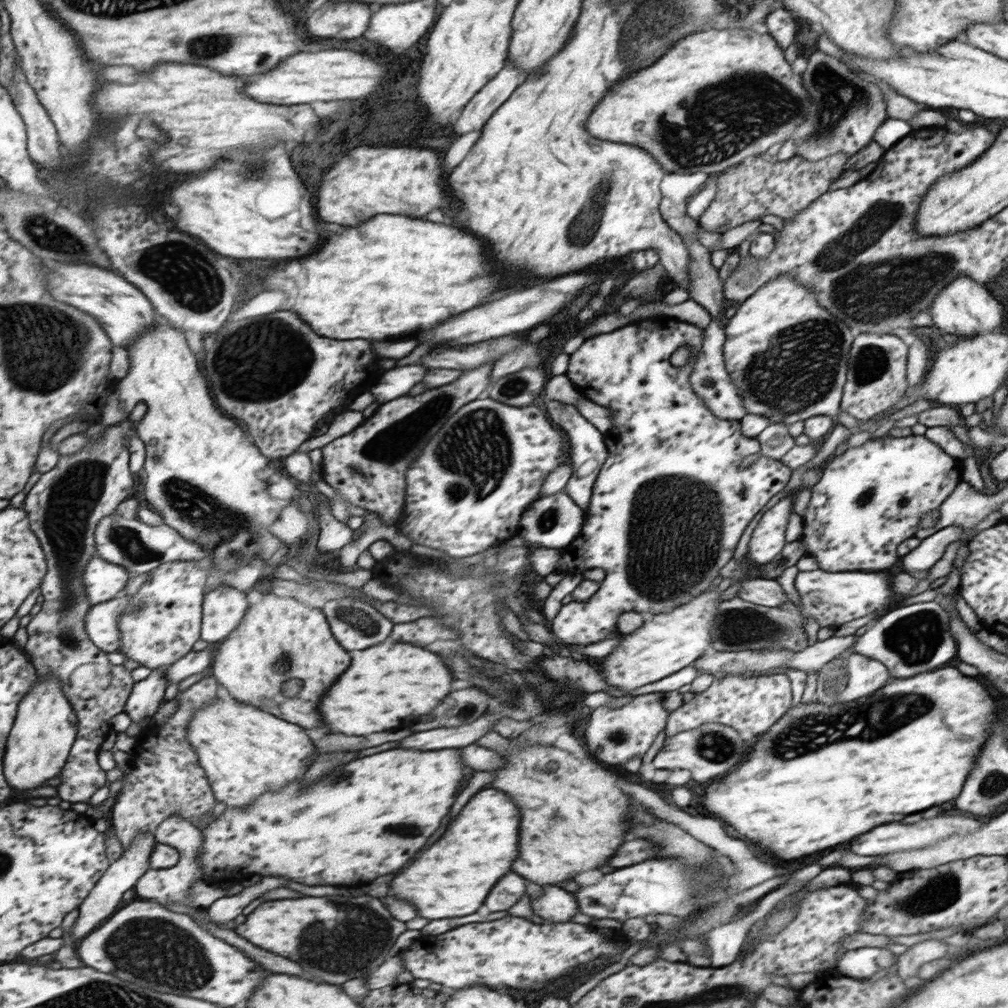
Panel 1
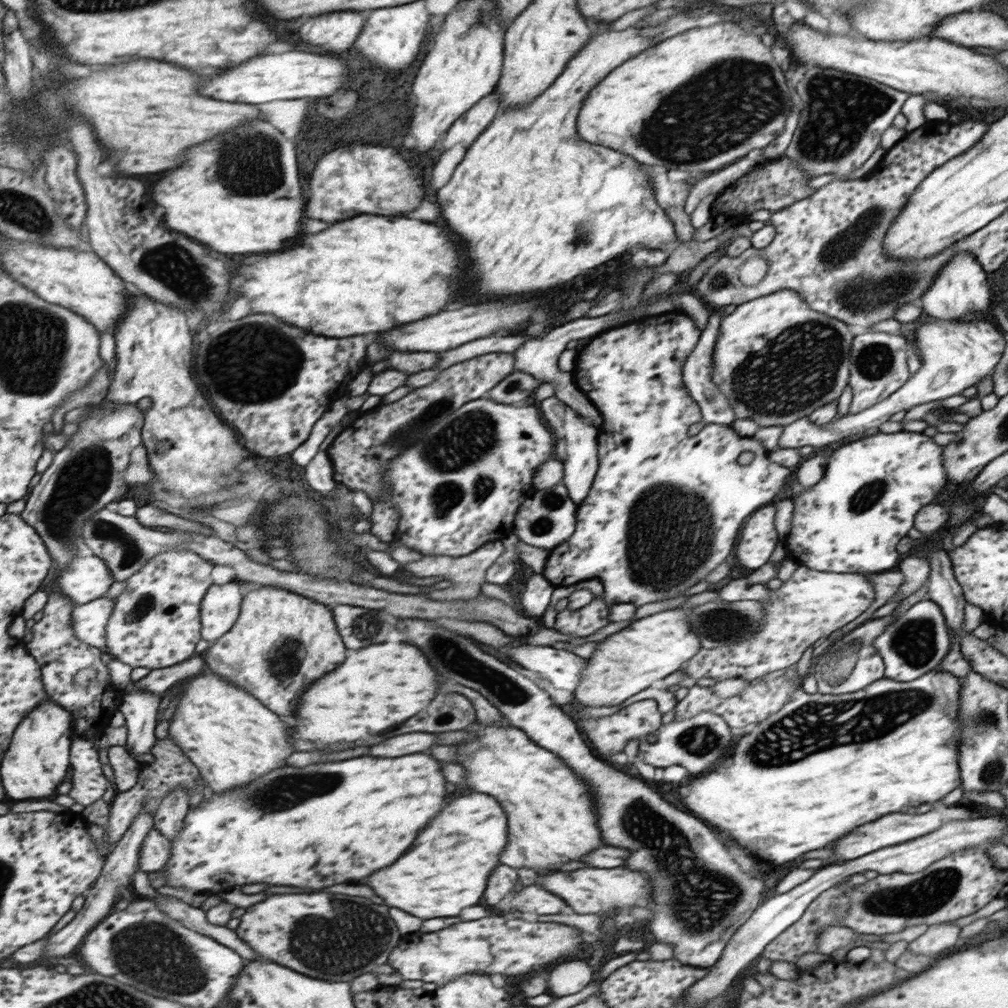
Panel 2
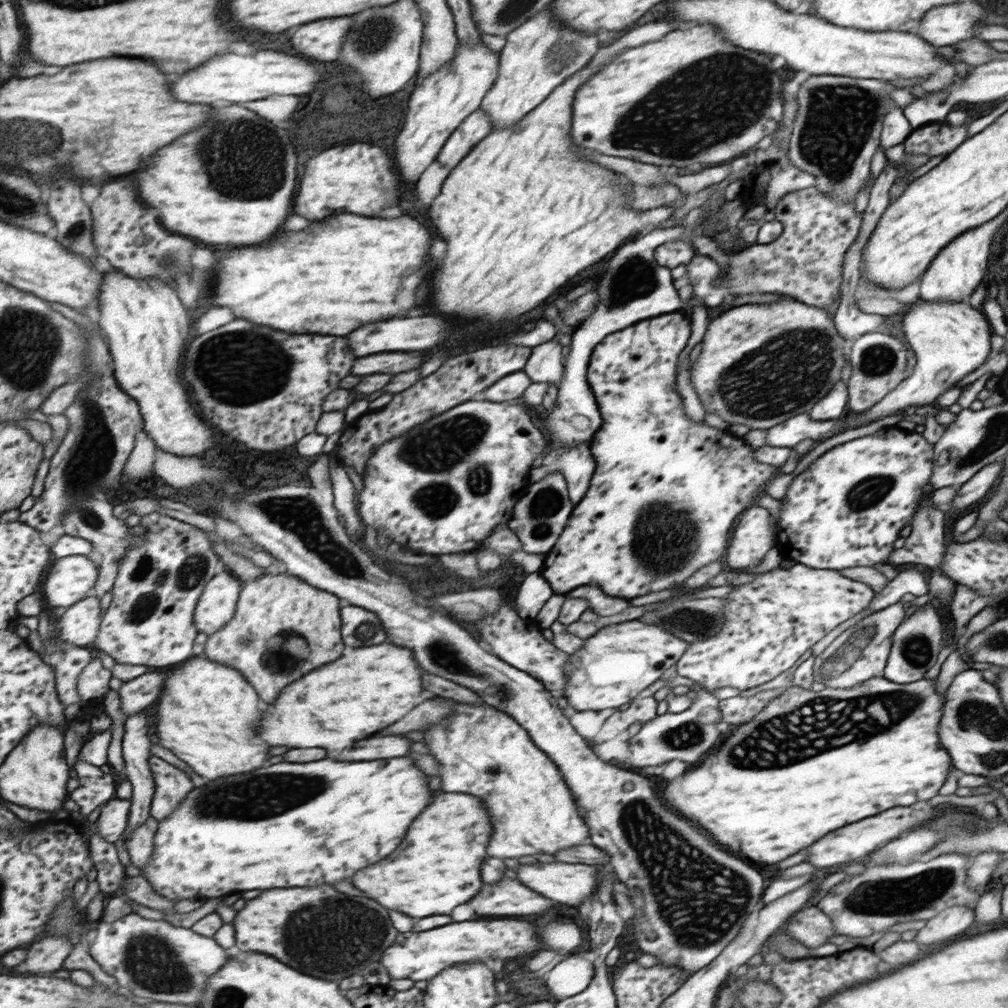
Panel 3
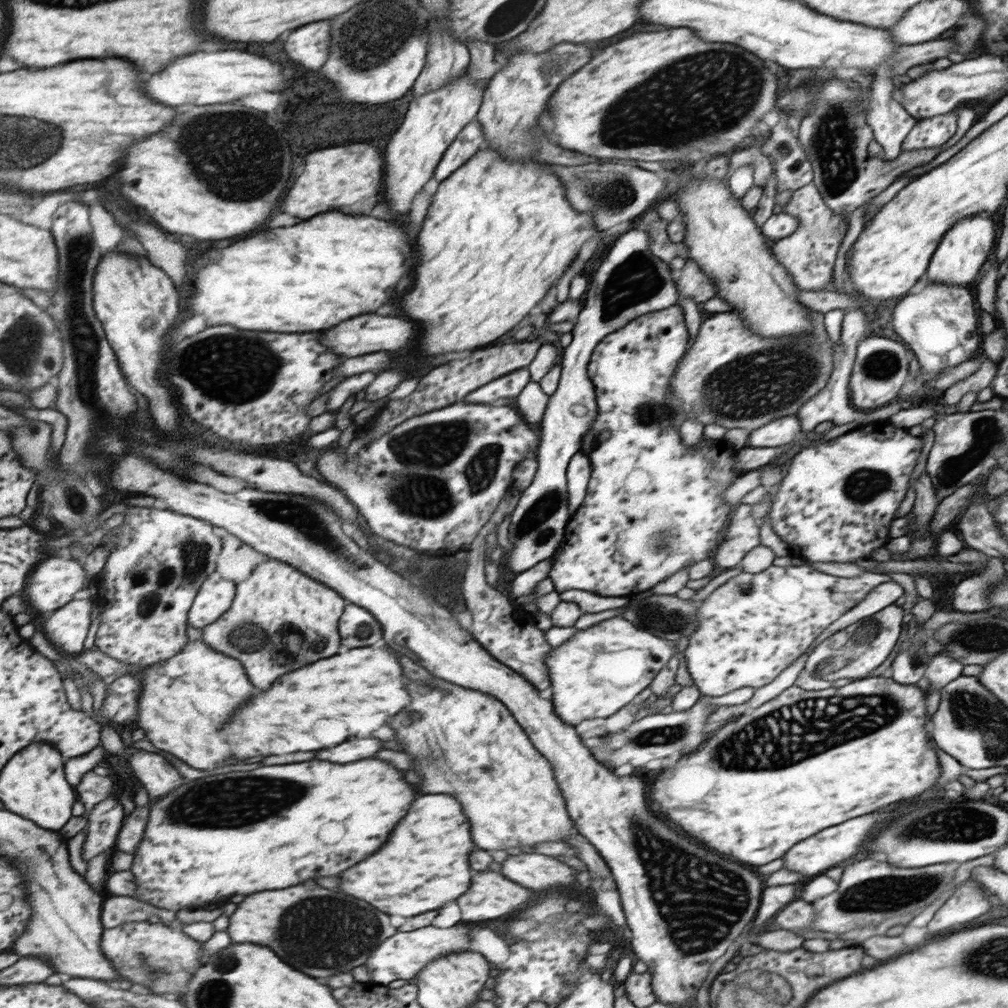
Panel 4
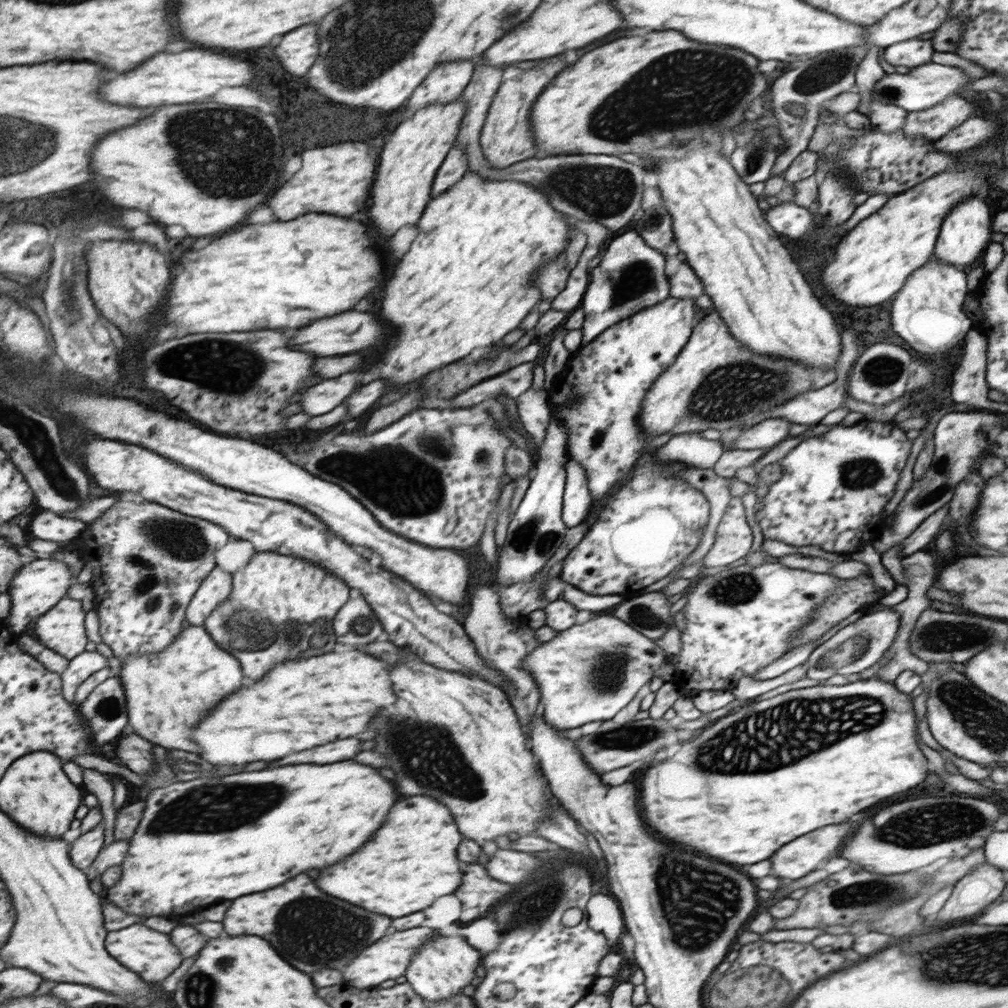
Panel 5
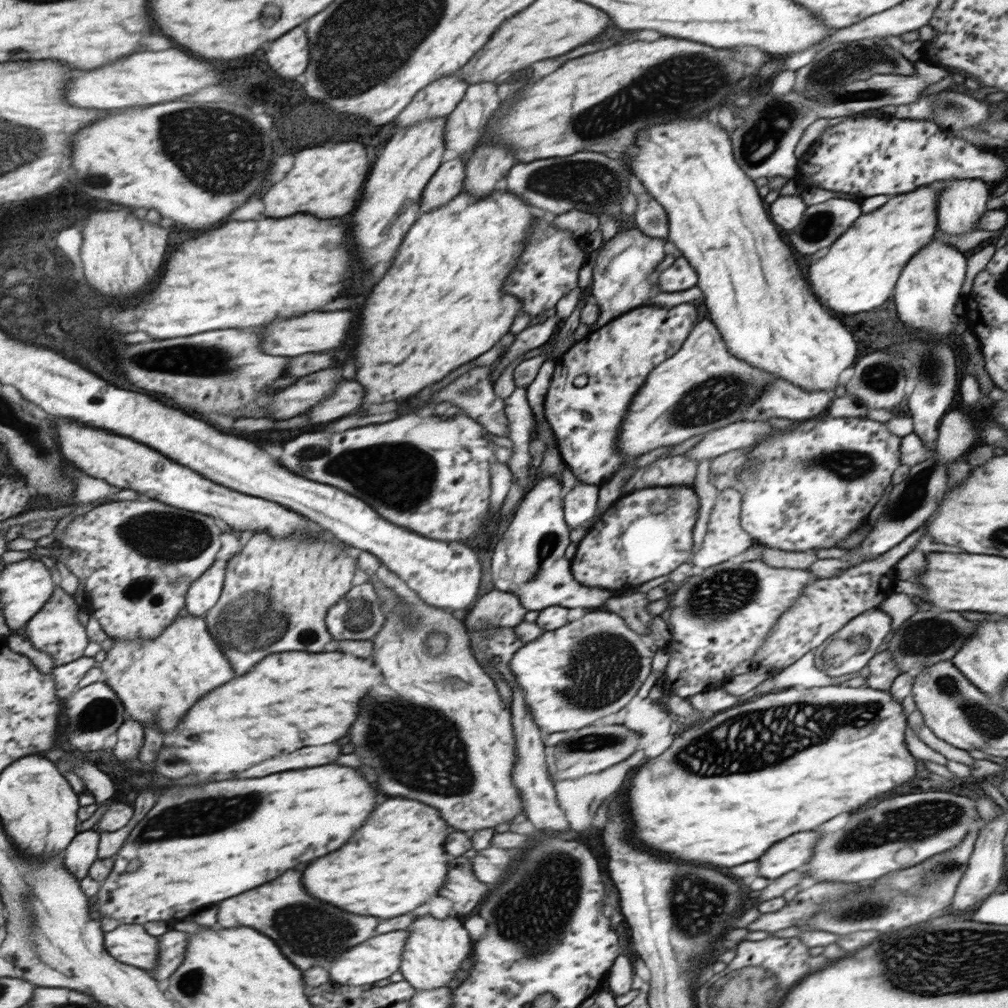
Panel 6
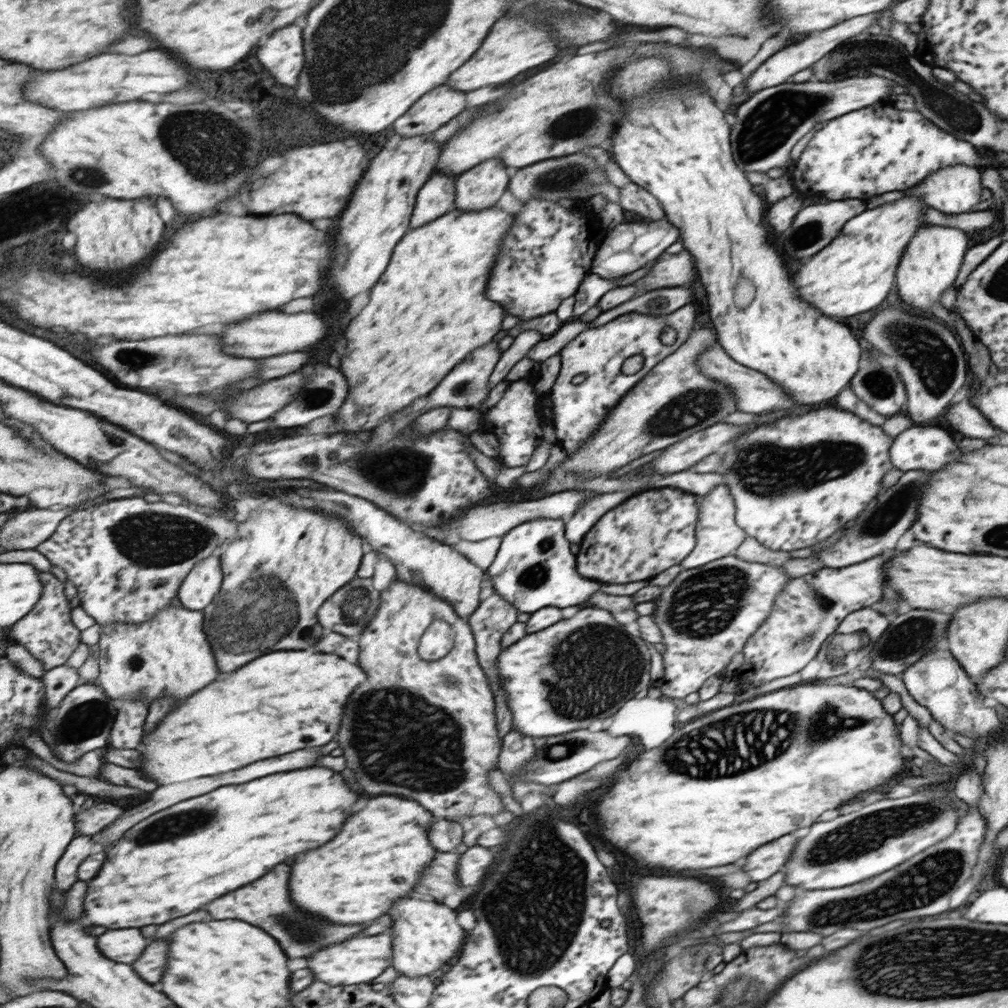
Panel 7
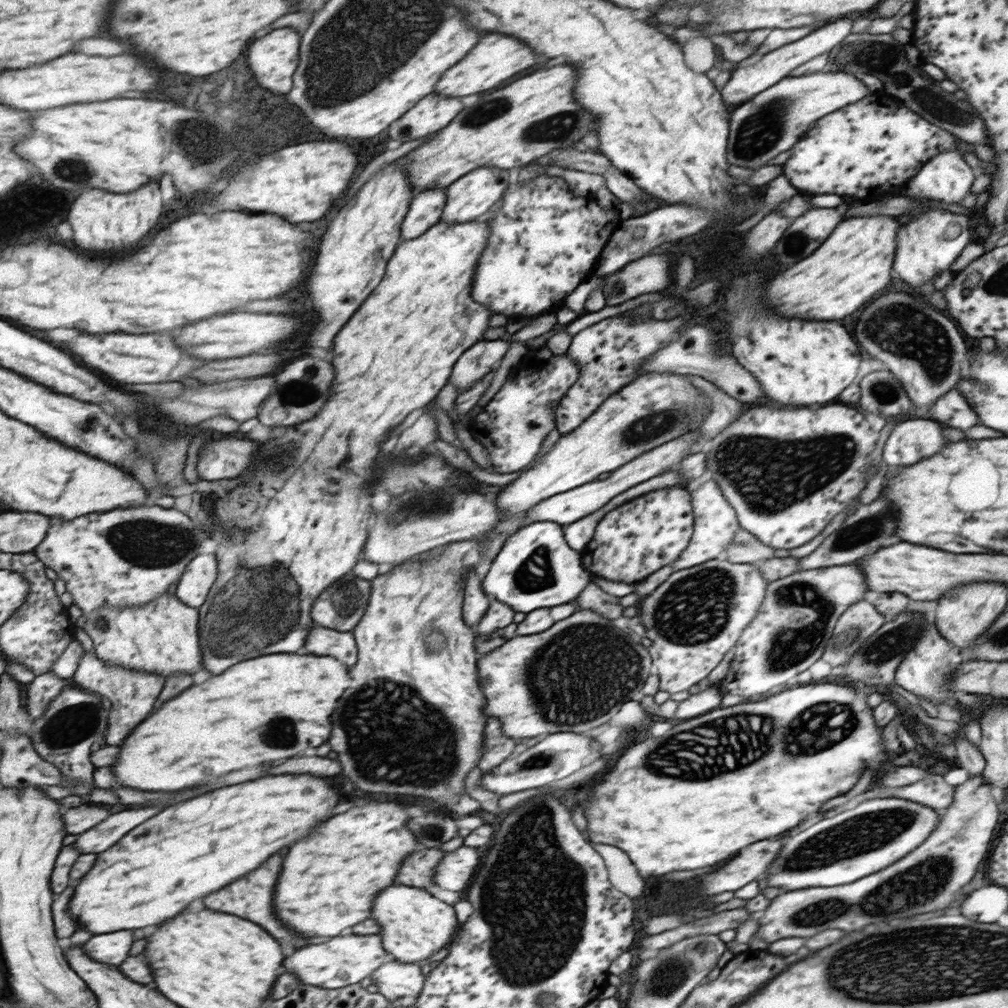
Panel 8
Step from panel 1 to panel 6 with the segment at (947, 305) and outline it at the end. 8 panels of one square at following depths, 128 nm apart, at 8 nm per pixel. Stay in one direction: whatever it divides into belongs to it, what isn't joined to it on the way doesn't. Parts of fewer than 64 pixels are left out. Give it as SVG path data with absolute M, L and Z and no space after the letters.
M980 178L947 180L940 186L937 226L955 236L975 230L985 213L987 186Z

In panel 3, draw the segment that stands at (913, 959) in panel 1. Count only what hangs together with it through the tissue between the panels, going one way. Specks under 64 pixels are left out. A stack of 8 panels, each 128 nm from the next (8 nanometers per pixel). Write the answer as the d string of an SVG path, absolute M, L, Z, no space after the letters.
M965 904L955 905L937 913L937 916L927 920L925 925L916 932L917 944L931 944L935 938L945 938L941 934L949 934L955 940L965 928L973 924L975 911Z

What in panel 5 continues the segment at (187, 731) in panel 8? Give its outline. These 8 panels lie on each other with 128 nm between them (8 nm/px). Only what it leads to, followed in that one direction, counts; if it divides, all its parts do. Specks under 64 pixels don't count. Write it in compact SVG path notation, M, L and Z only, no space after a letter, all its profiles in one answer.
M331 652L317 658L285 660L269 670L269 678L235 690L221 706L217 706L217 710L213 710L213 714L209 714L209 718L205 718L205 722L201 722L201 730L197 730L197 746L203 750L197 750L197 754L203 760L209 758L209 764L219 768L245 766L249 762L273 762L293 752L309 750L313 746L343 740L363 732L369 718L381 706L391 702L393 692L389 688L387 666L363 652Z

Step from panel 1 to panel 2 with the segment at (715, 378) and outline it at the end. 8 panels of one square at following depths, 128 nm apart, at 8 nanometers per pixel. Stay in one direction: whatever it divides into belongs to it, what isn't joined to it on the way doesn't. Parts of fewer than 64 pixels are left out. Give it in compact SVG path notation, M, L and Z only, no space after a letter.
M711 312L709 314L705 328L700 331L697 343L695 343L693 349L691 349L691 353L689 353L687 359L685 359L681 376L683 376L683 382L685 382L685 388L689 396L696 402L700 410L703 422L730 425L735 420L735 414L733 414L733 410L731 410L731 404L727 402L725 396L721 395L721 392L717 390L717 386L711 382L711 371L713 371L711 353L713 353L713 343L715 343L717 331L719 331L719 321L721 321L721 316L718 313Z

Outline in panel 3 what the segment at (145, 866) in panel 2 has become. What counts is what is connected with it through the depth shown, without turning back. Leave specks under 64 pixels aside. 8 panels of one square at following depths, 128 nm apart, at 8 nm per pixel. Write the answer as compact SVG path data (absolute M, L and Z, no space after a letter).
M151 815L145 824L137 827L129 842L125 843L131 864L137 865L141 870L149 863L151 854L155 851L155 833L159 829L159 823L159 820Z

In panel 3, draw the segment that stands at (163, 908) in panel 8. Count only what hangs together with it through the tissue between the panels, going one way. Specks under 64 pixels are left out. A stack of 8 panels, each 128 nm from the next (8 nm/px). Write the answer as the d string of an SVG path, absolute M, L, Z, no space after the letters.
M389 758L389 760L373 760L373 762L335 762L335 760L317 760L307 764L291 764L281 762L269 768L259 768L249 774L235 774L209 781L201 787L195 787L189 796L185 797L184 804L177 807L167 819L161 820L159 829L155 833L155 851L145 865L142 874L147 876L153 888L169 898L169 900L187 900L187 898L219 898L225 894L241 892L241 890L271 890L271 888L295 888L295 886L319 886L319 884L335 884L349 878L355 868L365 868L383 856L391 854L395 846L401 842L407 826L411 820L423 810L427 804L429 788L425 786L425 776L411 766L407 758Z

